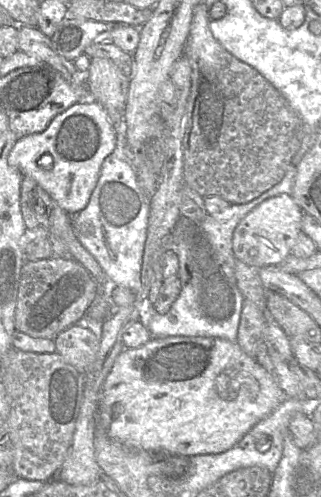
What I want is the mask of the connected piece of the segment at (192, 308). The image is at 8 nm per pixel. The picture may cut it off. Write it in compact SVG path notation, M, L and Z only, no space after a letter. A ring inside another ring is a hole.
M291 162L280 182L247 203L231 204L213 215L207 213L200 221L179 216L171 234L173 249L179 260L181 292L166 314L153 313L148 326L152 337L214 337L237 341L244 297L235 277L237 258L232 248L234 227L266 199L282 193L291 195L295 175L296 168Z

